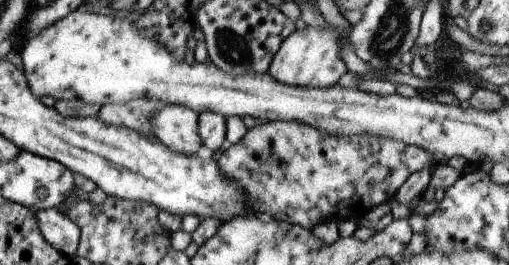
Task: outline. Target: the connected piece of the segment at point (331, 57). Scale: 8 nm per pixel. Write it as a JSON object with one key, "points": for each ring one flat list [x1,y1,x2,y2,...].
{"points":[[330,24,325,30,307,27,305,32,296,30,284,39,267,72,278,82,291,87,327,89,338,85,340,76,348,72,346,63,340,57,338,34]]}

